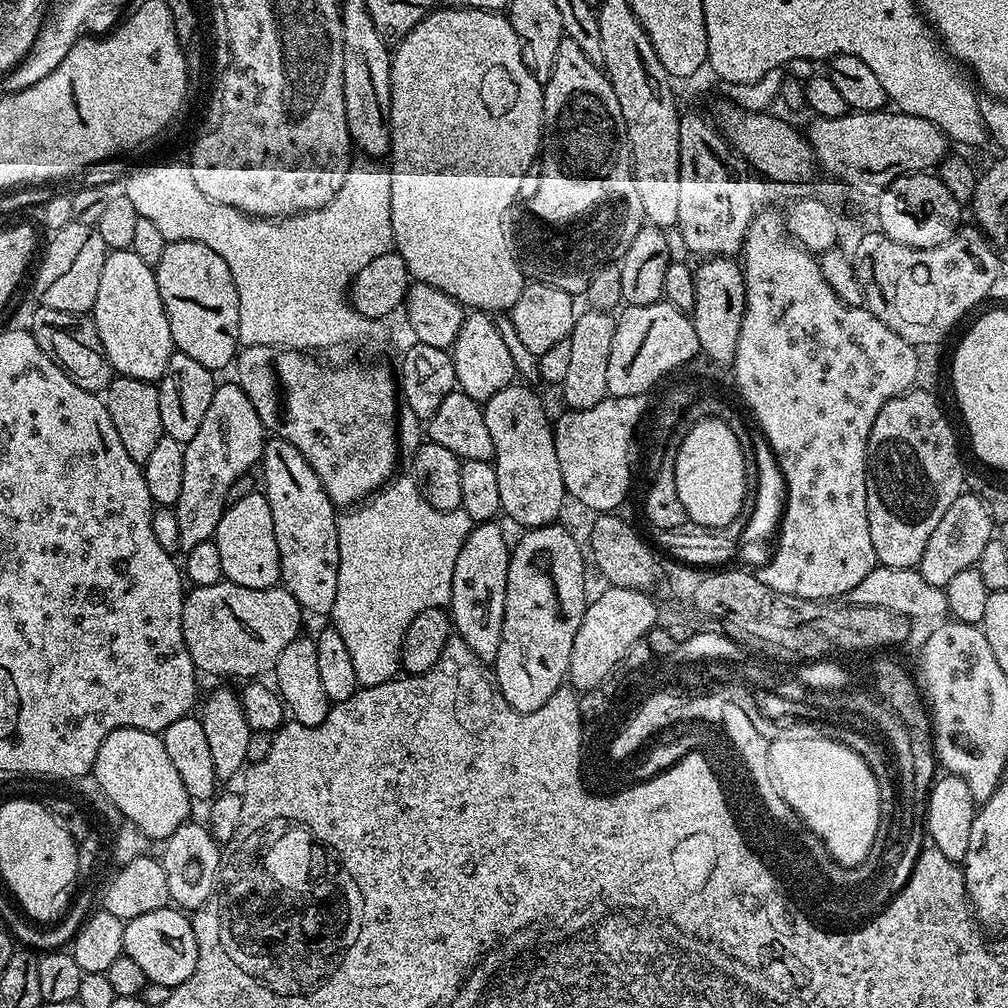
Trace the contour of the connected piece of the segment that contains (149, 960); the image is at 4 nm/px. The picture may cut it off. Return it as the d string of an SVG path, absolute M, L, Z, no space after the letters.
M175 906L150 910L150 914L138 914L138 918L127 921L122 946L123 955L134 958L150 984L176 988L186 982L198 966L198 942L194 938L191 919Z

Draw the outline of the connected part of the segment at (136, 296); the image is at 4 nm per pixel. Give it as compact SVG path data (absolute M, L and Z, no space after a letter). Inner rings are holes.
M131 250L109 251L102 266L102 278L98 281L98 298L90 315L96 323L98 338L102 338L106 358L112 363L113 373L160 381L174 345L153 265L142 262L142 258Z

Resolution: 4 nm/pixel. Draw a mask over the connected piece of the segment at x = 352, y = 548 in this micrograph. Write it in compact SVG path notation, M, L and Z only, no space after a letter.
M397 475L388 481L379 492L375 492L373 496L369 496L367 500L349 507L345 514L337 515L336 529L338 530L338 594L334 598L334 606L330 613L330 624L338 630L338 634L342 634L342 642L346 642L346 650L350 653L350 662L354 665L354 674L358 674L358 682L360 687L369 688L370 686L378 686L387 680L397 679L400 667L400 651L402 650L402 638L406 638L406 630L410 626L410 622L414 622L414 618L418 618L418 614L422 614L422 610L430 610L431 608L444 608L452 599L452 579L454 578L454 562L458 562L458 554L462 550L462 546L467 542L468 536L472 533L474 521L470 518L470 514L466 514L466 510L462 507L456 508L452 512L443 512L442 510L434 510L434 506L430 506L430 502L426 502L426 498L422 498L422 490L418 490L415 479L411 475Z

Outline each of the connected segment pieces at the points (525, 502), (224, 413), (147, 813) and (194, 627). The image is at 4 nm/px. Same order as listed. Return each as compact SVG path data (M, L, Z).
M513 382L506 385L502 390L498 390L498 394L491 396L489 400L483 401L484 417L486 418L486 426L490 429L490 438L494 438L494 463L496 465L496 473L498 474L498 498L500 499L500 511L506 517L509 516L516 524L521 524L521 529L541 528L547 524L557 523L561 519L560 511L564 508L564 500L566 501L566 493L564 483L562 482L562 466L558 466L558 450L554 450L554 424L548 420L548 412L544 409L544 404L531 392L531 387L525 386L520 382Z
M217 383L214 398L202 418L198 434L194 434L194 438L184 445L182 494L178 494L178 502L174 506L181 549L193 548L198 546L198 542L215 537L230 496L231 484L239 476L249 475L252 467L261 463L265 443L266 429L258 418L258 410L254 410L254 402L246 398L239 384Z
M119 728L98 746L98 758L94 762L91 775L96 776L96 784L108 795L108 800L121 812L123 819L134 823L156 842L163 842L178 830L188 819L188 811L194 807L170 754L166 754L163 739L155 732L137 728Z
M221 578L217 584L198 584L187 589L184 601L182 602L182 638L186 642L186 650L190 650L192 665L201 673L209 672L212 676L248 676L244 678L260 678L263 672L271 673L275 669L278 658L290 642L294 642L296 637L301 635L300 616L302 609L300 604L283 586L273 586L271 588L251 588L250 586L238 586L234 582Z

